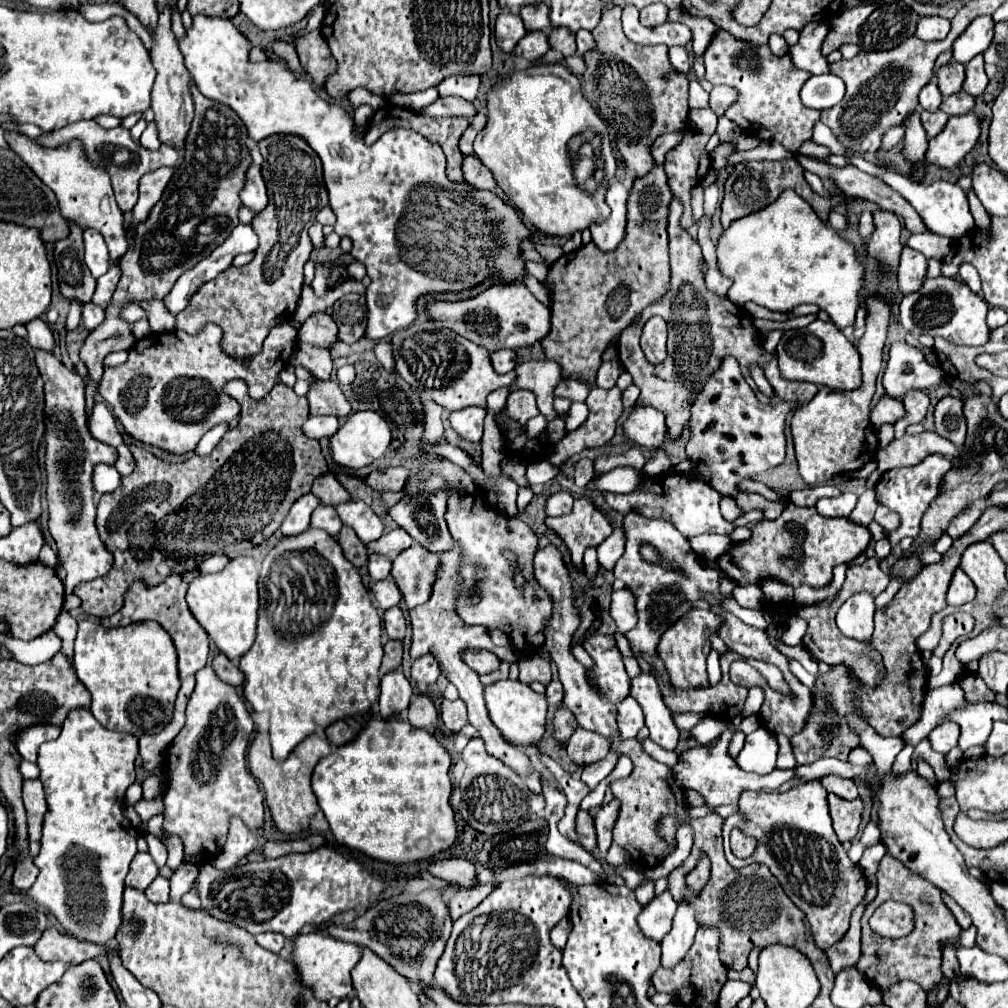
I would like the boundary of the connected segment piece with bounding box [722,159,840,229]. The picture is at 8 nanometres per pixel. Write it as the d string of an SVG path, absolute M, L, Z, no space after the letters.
M786 159L786 161L750 161L746 167L736 167L732 171L732 175L728 177L726 181L726 193L724 193L724 211L722 211L722 229L728 229L732 221L736 219L742 219L754 211L760 211L764 209L766 205L770 205L772 201L776 201L780 197L782 191L786 189L794 189L802 199L806 199L812 209L816 211L816 215L822 219L822 221L828 221L828 213L840 205L840 203L834 203L832 197L820 197L818 193L814 193L810 189L810 185L806 183L804 175L802 175L802 167L798 161L794 159Z

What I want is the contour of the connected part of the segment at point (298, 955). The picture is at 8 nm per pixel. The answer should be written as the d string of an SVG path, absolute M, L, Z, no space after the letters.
M310 931L310 933L300 933L300 937L294 937L294 953L292 961L296 963L298 977L302 985L314 989L314 995L322 1001L330 1001L332 997L346 999L352 991L352 977L350 971L362 957L362 947L334 939L332 935L320 933L320 931Z

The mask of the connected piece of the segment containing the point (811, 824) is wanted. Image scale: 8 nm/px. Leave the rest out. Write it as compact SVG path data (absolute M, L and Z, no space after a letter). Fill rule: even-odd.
M806 781L788 789L786 793L742 791L738 811L726 817L722 823L722 839L728 861L734 867L744 867L750 863L768 865L790 901L804 911L814 943L820 949L832 947L846 935L850 915L854 907L864 901L868 889L862 869L848 859L844 847L836 839L836 833L830 825L826 795L828 793L820 781ZM734 825L758 841L756 851L748 859L736 859L730 851L728 837Z

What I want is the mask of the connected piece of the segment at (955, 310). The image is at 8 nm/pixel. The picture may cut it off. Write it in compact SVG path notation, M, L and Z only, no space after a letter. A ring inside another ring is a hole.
M948 277L926 279L924 287L918 293L904 295L900 303L900 323L904 325L906 331L944 337L954 345L968 347L980 347L988 343L990 329L986 325L986 313L988 303L980 295L972 293L968 285Z

